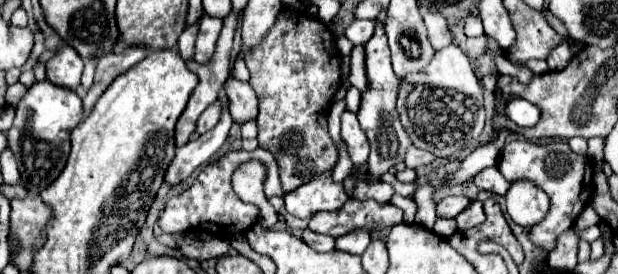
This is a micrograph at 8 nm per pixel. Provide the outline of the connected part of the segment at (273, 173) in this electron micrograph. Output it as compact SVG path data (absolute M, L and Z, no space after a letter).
M258 147L254 151L228 151L226 155L222 155L222 159L218 161L212 161L210 165L206 165L206 169L198 175L198 179L194 181L194 185L186 191L186 193L180 193L172 199L168 199L166 207L164 207L164 213L160 215L160 229L164 233L186 233L186 231L206 231L206 233L212 233L216 237L230 237L234 231L246 231L250 229L256 221L258 221L258 213L260 209L256 205L250 205L250 203L244 203L234 191L232 191L232 185L230 185L230 175L234 173L234 167L240 165L242 161L248 161L248 159L260 159L266 163L268 167L268 177L266 177L266 183L264 183L264 193L266 197L284 197L284 189L282 189L282 183L280 183L280 175L278 175L278 163L274 159L272 153L268 153L266 149Z

